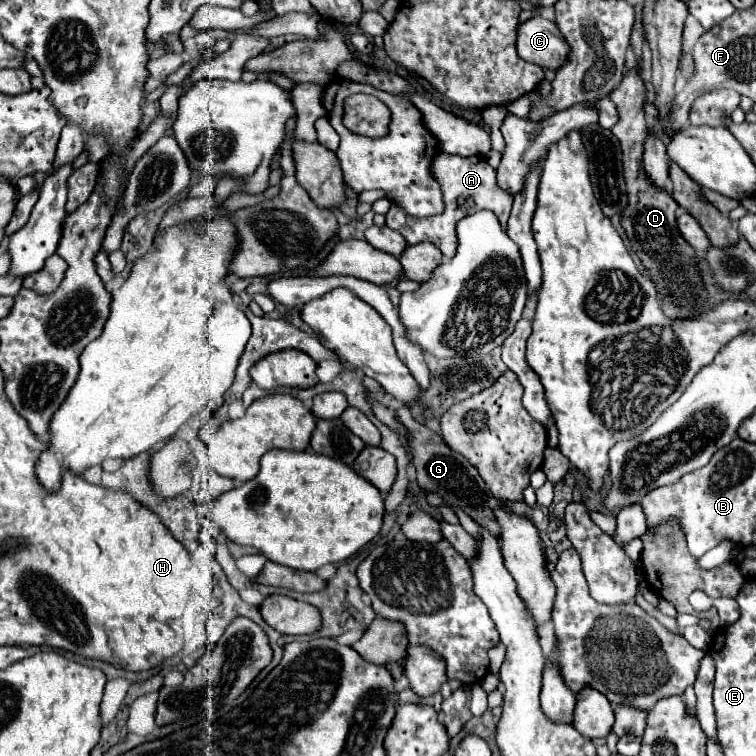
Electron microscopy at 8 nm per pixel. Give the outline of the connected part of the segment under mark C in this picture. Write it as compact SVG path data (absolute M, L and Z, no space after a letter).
M534 16L518 26L516 46L522 60L550 70L560 68L570 54L570 48L556 24L542 16Z

